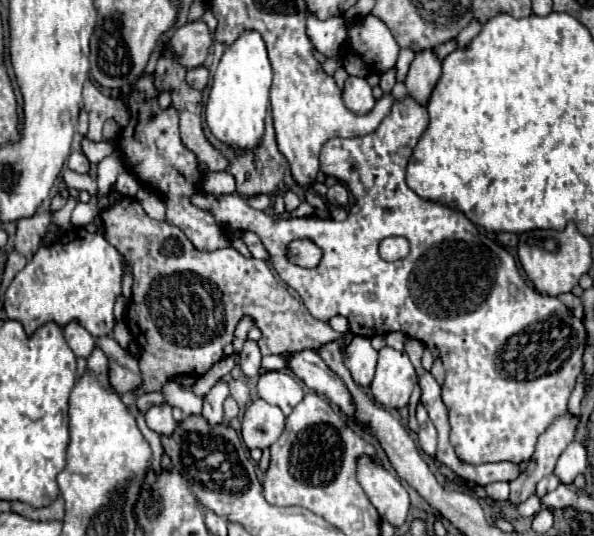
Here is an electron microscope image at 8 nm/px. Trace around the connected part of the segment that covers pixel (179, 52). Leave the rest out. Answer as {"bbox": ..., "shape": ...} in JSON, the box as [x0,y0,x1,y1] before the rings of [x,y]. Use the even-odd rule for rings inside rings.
{"bbox":[164,20,212,70],"shape":[[[198,20],[198,22],[188,22],[188,24],[176,28],[172,38],[168,42],[164,42],[164,48],[172,50],[178,58],[178,62],[186,70],[192,70],[192,68],[204,66],[210,44],[212,44],[210,30],[202,20]]]}

